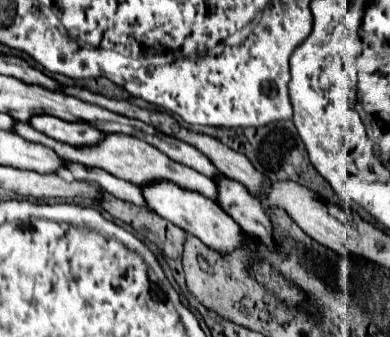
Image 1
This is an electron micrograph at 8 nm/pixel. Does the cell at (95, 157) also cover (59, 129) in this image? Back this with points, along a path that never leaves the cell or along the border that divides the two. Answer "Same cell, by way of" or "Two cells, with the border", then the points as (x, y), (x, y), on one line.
Two cells, with the border (29, 123), (35, 130), (43, 132), (49, 138), (54, 138), (59, 142), (76, 147), (92, 147), (100, 143), (105, 134)

